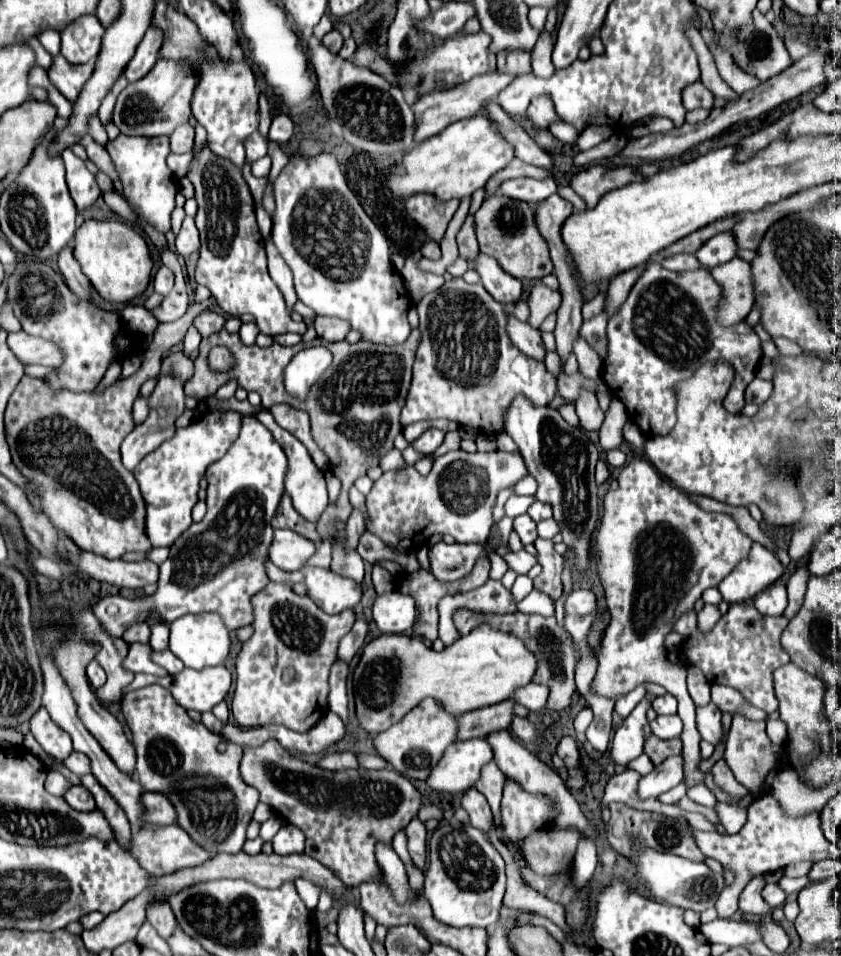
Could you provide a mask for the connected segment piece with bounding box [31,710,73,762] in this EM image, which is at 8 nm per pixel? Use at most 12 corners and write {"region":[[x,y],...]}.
{"region":[[39,710],[31,734],[59,762],[73,752],[71,738]]}

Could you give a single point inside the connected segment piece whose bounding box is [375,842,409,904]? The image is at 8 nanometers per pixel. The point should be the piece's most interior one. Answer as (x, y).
(391, 863)

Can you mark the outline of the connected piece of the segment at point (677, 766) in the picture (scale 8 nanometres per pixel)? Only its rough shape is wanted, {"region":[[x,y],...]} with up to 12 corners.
{"region":[[671,756],[643,776],[637,798],[657,798],[683,780],[683,758]]}

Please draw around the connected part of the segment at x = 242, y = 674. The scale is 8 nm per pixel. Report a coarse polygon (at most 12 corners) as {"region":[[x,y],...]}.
{"region":[[287,584],[255,594],[237,656],[239,726],[309,732],[353,608]]}

